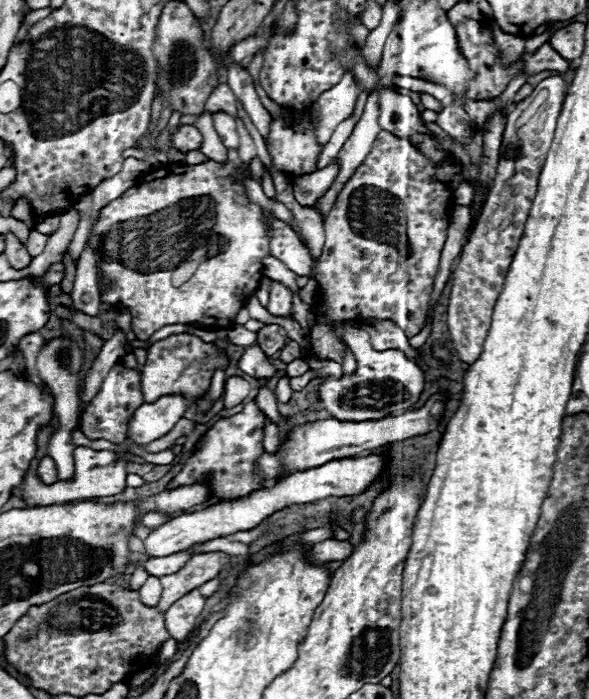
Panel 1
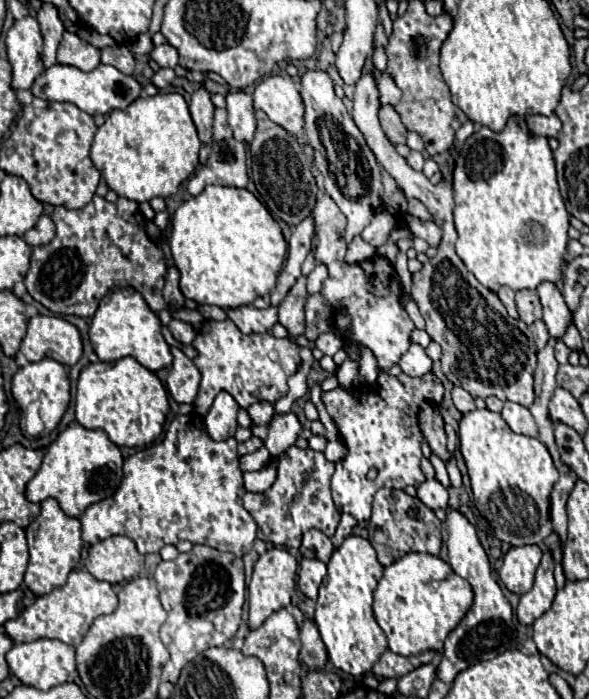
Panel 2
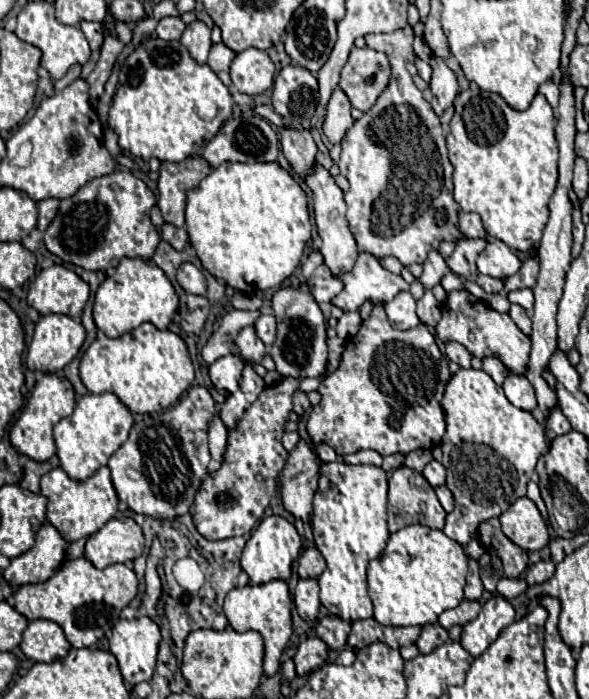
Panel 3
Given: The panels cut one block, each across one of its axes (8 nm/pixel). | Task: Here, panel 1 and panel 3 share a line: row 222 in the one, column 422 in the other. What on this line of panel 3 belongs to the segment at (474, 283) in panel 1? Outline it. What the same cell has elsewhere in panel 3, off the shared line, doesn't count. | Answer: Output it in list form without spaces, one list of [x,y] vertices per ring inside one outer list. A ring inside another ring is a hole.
[[[400,466],[392,472],[388,484],[390,484],[390,488],[388,488],[388,528],[390,528],[390,532],[396,532],[408,524],[422,524],[422,526],[428,526],[434,530],[444,528],[446,512],[440,506],[440,502],[434,494],[434,488],[426,482],[426,478],[420,472],[412,470],[408,466]]]

